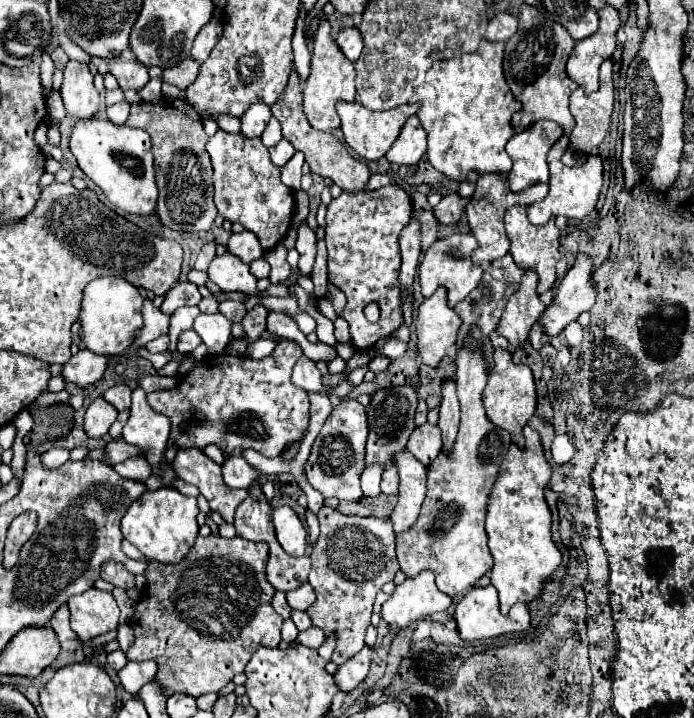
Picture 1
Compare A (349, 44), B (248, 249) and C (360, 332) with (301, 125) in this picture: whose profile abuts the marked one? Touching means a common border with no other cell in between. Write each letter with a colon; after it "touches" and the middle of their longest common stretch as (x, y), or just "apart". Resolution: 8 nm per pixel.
A: apart
B: apart
C: touches (353, 195)

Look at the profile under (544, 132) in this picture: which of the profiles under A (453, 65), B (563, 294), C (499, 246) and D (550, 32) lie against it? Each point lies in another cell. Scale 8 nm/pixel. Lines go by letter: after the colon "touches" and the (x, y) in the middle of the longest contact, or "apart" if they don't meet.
A: touches (508, 154)
B: apart
C: touches (517, 191)
D: touches (543, 119)

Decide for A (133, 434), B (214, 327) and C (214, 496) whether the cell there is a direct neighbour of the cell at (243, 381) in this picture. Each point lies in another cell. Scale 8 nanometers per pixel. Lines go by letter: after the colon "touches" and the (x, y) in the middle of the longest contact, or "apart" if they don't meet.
A: touches (161, 414)
B: touches (217, 354)
C: touches (192, 446)

